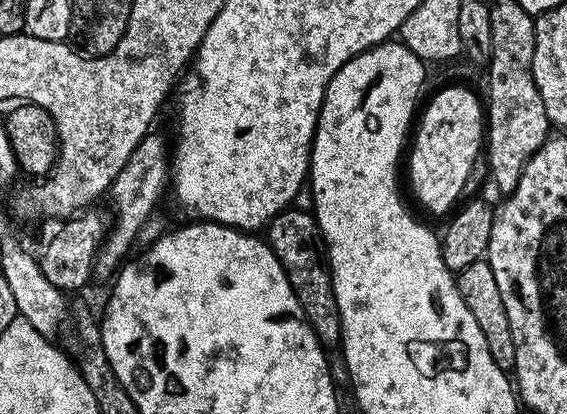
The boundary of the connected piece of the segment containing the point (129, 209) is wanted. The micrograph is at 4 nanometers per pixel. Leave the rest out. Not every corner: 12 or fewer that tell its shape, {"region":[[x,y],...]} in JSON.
{"region":[[170,144],[134,146],[112,180],[116,221],[96,253],[111,277],[170,184]]}

